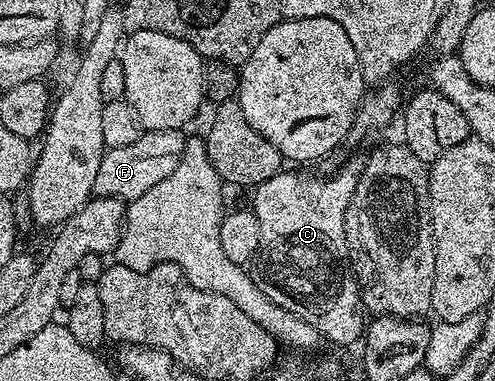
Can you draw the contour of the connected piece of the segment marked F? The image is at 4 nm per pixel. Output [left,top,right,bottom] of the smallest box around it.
[94,129,187,201]

